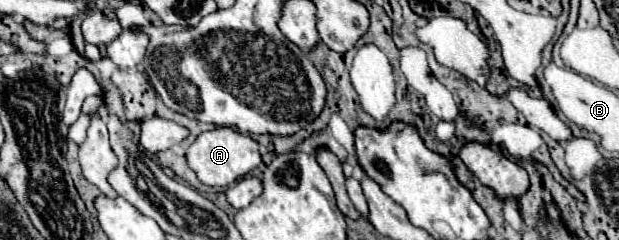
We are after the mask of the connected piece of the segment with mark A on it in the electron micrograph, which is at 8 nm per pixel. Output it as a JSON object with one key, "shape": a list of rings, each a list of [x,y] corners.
{"shape":[[[216,127],[214,131],[204,131],[202,135],[198,135],[198,139],[186,151],[186,161],[204,185],[224,187],[246,177],[260,165],[262,159],[258,153],[258,143],[252,137],[242,135],[240,131],[230,127]]]}

